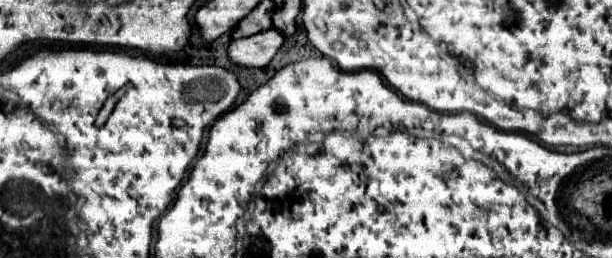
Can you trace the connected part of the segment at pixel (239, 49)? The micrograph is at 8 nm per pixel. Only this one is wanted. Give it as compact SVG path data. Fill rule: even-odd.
M275 27L245 39L235 39L229 45L229 59L245 67L265 67L275 57L283 41L285 35Z

